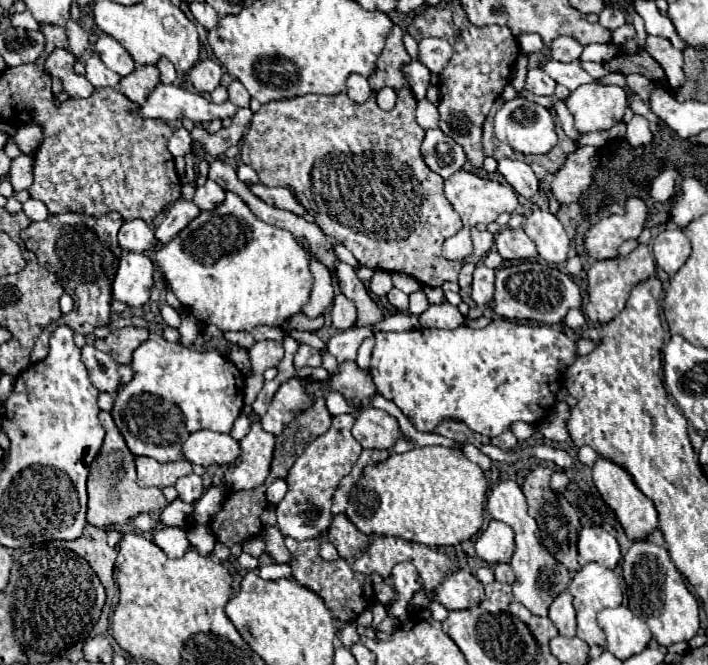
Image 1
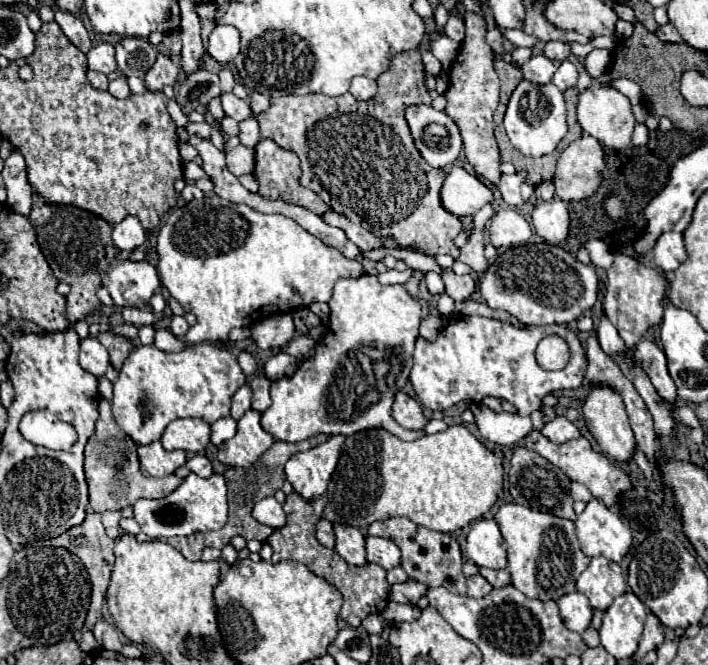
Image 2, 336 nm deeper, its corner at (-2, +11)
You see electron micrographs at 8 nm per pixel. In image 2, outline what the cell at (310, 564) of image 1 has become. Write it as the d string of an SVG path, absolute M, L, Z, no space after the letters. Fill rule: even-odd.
M289 494L283 510L287 512L287 526L273 530L273 534L267 538L267 544L273 548L273 562L281 560L297 560L303 562L313 574L323 576L329 580L341 594L343 594L343 606L341 606L341 618L349 626L359 626L361 620L369 614L377 614L387 606L387 596L389 596L389 584L385 580L385 570L379 568L377 564L363 564L363 566L351 566L347 564L335 550L323 548L315 540L315 526L322 518L323 510L328 504L326 495L320 496L311 502L305 502L299 494ZM295 524L299 532L289 530Z

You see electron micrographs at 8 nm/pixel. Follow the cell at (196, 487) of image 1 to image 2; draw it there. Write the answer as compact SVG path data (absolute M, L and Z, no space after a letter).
M193 454L189 460L187 460L187 468L201 476L201 478L209 478L213 474L213 468L211 468L211 462L205 458L205 454Z

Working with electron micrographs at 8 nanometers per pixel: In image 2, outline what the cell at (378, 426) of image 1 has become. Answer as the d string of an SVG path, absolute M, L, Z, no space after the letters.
M403 390L397 392L395 402L393 402L393 418L399 426L407 430L421 430L427 424L427 418L423 414L423 408L415 398L405 394Z

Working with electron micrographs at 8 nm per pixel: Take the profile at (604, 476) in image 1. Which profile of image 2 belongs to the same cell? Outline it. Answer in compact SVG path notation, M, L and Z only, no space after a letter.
M593 386L585 404L583 404L583 416L587 422L587 430L595 436L601 452L617 462L629 462L633 460L635 454L635 438L633 438L633 430L629 426L627 414L625 414L625 406L619 398L619 394L611 388L603 388L603 386Z

